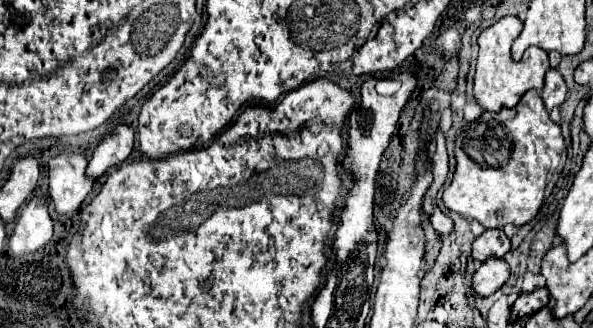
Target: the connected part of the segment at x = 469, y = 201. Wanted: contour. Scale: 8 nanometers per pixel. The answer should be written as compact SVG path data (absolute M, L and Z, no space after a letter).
M537 90L525 92L515 108L503 108L497 114L483 112L455 140L457 168L449 188L443 192L443 204L463 218L481 222L483 228L527 224L547 198L547 174L551 166L547 148L563 152L565 142L561 128L551 122Z

